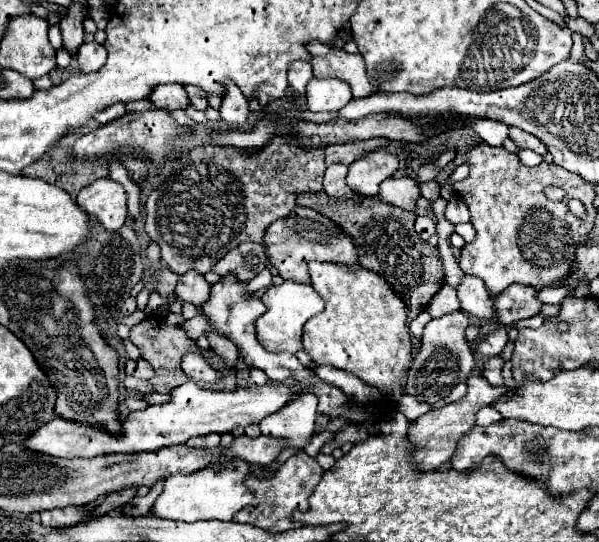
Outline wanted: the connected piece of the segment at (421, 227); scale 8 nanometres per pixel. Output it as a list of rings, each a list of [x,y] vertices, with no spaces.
[[[417,216],[415,222],[415,231],[420,238],[427,241],[432,234],[436,233],[436,223],[428,216]]]

